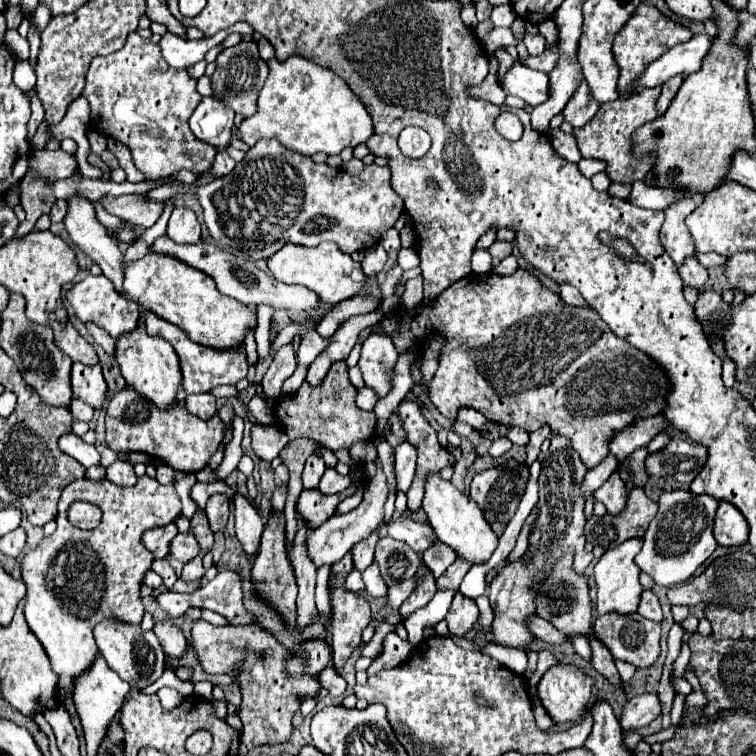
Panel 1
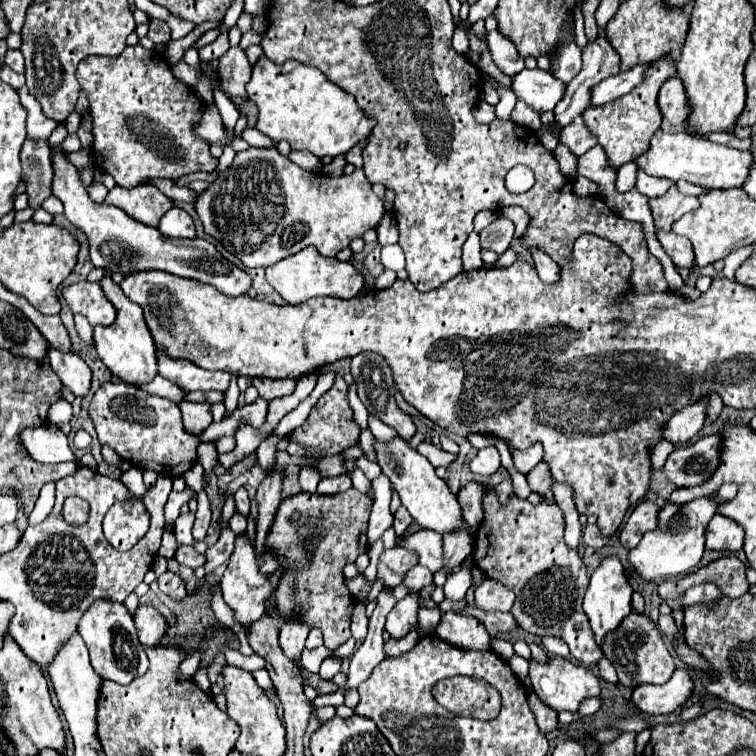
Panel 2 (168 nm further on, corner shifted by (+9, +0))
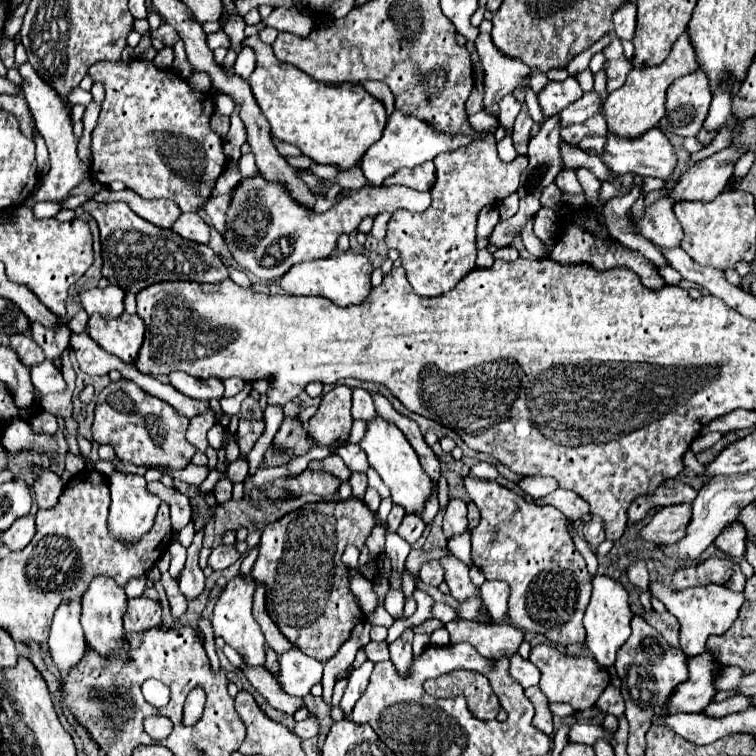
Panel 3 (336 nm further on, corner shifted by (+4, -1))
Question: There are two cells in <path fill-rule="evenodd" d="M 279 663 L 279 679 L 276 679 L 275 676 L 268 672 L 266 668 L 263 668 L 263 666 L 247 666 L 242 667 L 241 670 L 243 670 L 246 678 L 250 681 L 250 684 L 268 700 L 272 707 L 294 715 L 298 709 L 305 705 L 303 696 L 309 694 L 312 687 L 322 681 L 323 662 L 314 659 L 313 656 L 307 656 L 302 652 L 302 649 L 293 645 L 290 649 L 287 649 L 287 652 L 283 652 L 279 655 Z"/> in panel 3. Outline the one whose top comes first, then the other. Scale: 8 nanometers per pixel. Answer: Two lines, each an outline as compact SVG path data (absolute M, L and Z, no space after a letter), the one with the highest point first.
M296 645L279 655L280 687L290 696L303 698L322 681L323 662L307 656Z
M247 666L242 667L241 670L243 670L250 684L277 710L294 715L298 709L305 705L303 698L290 696L286 693L280 687L279 679L276 679L263 666Z

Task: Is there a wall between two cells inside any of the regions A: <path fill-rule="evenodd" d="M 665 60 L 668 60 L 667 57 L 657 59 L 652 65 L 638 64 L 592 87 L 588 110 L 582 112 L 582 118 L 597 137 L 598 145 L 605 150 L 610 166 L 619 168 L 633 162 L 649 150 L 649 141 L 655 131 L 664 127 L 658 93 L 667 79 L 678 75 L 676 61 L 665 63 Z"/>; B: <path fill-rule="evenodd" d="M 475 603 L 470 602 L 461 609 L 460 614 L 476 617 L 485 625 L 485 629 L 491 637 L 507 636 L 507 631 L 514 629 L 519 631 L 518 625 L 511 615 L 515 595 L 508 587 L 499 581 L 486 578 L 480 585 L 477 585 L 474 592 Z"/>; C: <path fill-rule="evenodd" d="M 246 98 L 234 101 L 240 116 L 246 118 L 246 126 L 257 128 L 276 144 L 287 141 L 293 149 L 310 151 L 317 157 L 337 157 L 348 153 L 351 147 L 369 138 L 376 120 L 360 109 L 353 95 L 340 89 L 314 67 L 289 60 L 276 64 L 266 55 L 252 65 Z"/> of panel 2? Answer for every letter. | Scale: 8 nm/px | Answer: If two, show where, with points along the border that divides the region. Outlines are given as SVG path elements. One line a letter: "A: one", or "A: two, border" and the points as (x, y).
A: two, border (651, 65), (643, 75), (642, 80), (626, 94), (598, 106), (588, 108)
B: two, border (474, 604), (487, 611), (509, 612)
C: two, border (246, 97), (257, 107), (256, 126)

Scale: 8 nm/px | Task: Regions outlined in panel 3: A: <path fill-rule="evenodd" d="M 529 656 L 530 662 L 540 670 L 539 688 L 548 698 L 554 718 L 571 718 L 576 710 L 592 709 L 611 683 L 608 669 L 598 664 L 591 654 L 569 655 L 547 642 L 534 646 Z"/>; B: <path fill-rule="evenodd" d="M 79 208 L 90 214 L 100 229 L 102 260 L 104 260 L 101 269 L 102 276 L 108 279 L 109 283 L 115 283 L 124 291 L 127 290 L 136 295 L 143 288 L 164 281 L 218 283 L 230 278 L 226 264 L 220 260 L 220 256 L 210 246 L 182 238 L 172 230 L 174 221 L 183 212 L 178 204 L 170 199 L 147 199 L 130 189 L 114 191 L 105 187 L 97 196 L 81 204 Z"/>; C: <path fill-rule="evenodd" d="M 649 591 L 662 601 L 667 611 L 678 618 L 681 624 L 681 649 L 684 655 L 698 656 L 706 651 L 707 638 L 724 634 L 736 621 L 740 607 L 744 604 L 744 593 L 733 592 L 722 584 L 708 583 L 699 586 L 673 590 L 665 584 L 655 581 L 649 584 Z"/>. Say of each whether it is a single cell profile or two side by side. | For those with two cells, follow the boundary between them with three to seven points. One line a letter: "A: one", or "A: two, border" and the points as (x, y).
A: two, border (549, 703), (565, 702), (575, 710)
B: two, border (92, 199), (103, 201), (121, 200), (146, 220), (160, 227), (171, 229)
C: one

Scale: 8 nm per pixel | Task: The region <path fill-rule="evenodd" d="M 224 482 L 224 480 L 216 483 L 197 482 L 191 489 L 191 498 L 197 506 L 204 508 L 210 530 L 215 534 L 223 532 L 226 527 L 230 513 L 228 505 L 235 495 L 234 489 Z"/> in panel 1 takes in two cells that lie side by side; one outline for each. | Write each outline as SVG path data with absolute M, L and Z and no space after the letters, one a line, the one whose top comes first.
M219 480L216 483L197 482L191 489L191 498L197 506L202 508L205 508L208 498L218 492L228 495L230 500L232 500L235 495L235 491L224 482L224 480Z
M216 493L208 498L208 502L204 508L206 512L210 530L216 532L223 532L224 527L228 523L228 516L230 513L229 506L230 498L223 493Z

